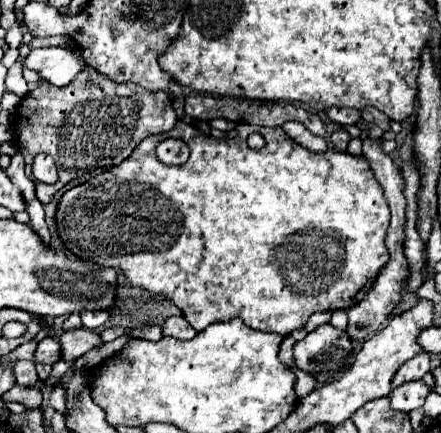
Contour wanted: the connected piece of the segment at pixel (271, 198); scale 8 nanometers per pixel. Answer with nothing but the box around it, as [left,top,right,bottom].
[56,121,390,337]

